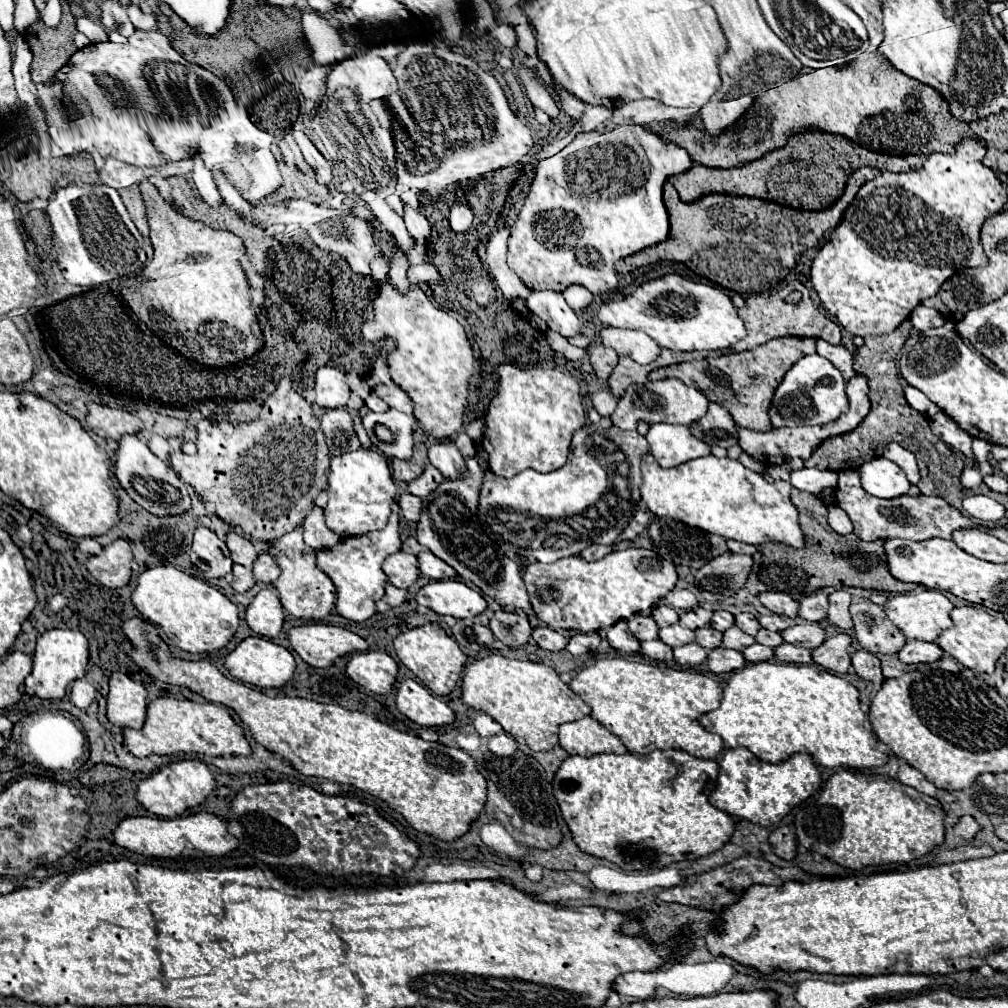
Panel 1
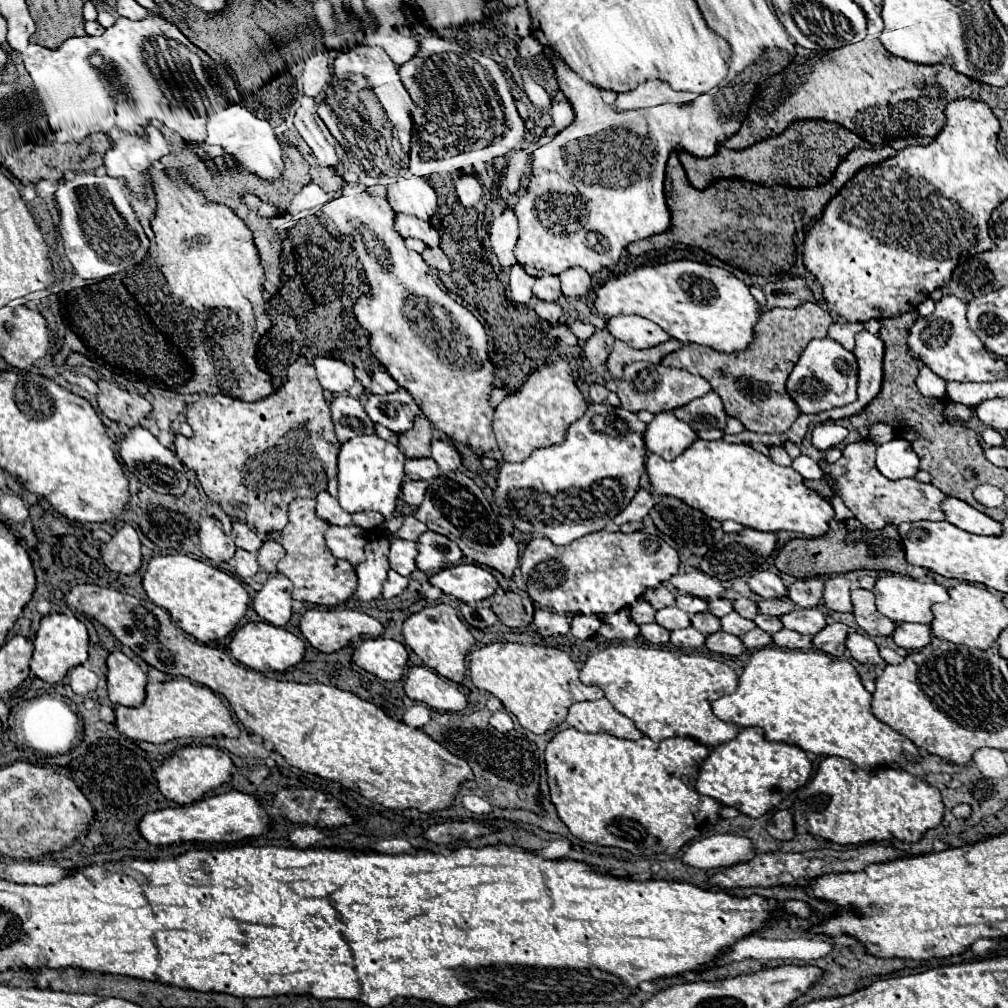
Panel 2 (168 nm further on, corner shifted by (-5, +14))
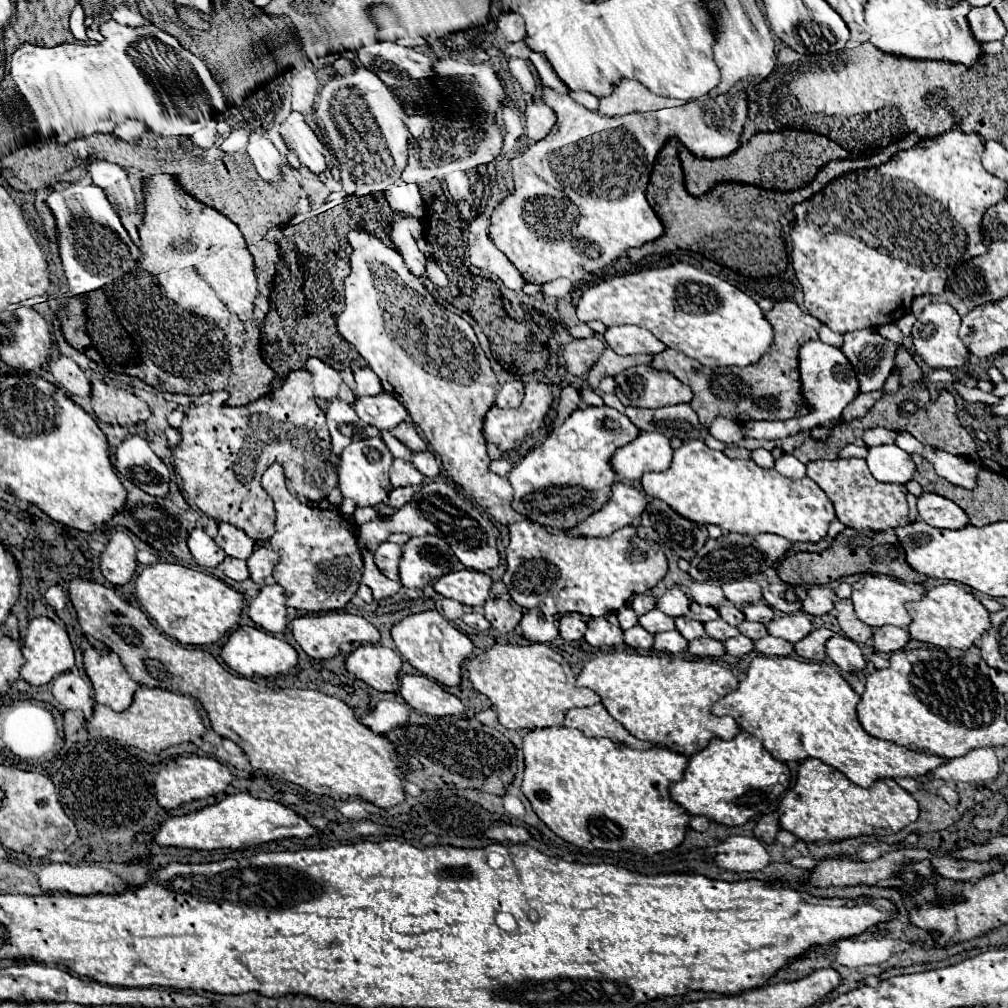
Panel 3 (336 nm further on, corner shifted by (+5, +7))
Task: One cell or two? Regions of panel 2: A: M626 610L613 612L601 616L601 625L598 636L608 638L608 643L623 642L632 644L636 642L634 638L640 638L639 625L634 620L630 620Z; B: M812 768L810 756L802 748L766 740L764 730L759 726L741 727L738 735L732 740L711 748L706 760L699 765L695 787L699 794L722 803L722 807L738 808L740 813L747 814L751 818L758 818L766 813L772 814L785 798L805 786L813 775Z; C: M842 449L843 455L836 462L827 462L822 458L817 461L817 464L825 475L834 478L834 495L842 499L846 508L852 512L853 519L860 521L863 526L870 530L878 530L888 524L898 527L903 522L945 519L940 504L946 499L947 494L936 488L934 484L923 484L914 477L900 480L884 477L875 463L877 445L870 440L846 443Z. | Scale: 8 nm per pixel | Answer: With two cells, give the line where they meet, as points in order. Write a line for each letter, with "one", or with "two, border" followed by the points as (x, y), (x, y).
A: one
B: one
C: one

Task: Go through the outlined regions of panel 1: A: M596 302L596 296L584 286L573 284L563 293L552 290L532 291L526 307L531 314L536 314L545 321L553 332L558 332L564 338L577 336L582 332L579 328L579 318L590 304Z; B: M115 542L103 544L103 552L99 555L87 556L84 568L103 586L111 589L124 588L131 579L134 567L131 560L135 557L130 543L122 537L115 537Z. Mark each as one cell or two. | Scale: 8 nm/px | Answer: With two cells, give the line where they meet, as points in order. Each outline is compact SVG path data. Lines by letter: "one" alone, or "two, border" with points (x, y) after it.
A: two, border (562, 293), (566, 303), (580, 314)
B: one

